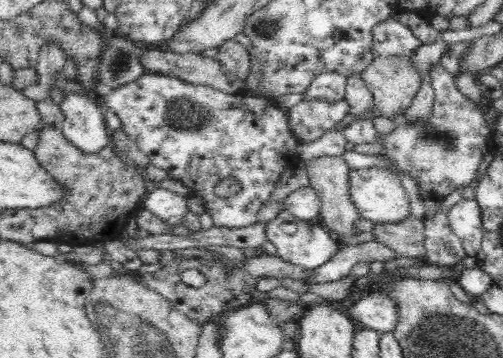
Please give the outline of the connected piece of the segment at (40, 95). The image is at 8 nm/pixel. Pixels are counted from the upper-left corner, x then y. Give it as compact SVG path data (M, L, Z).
M48 41L46 45L40 47L40 61L36 65L38 71L38 83L32 87L26 87L22 93L24 97L30 97L34 101L44 101L50 99L48 97L48 89L54 87L54 75L58 71L62 71L62 65L66 63L68 55L66 51L62 51L62 47L58 43Z

